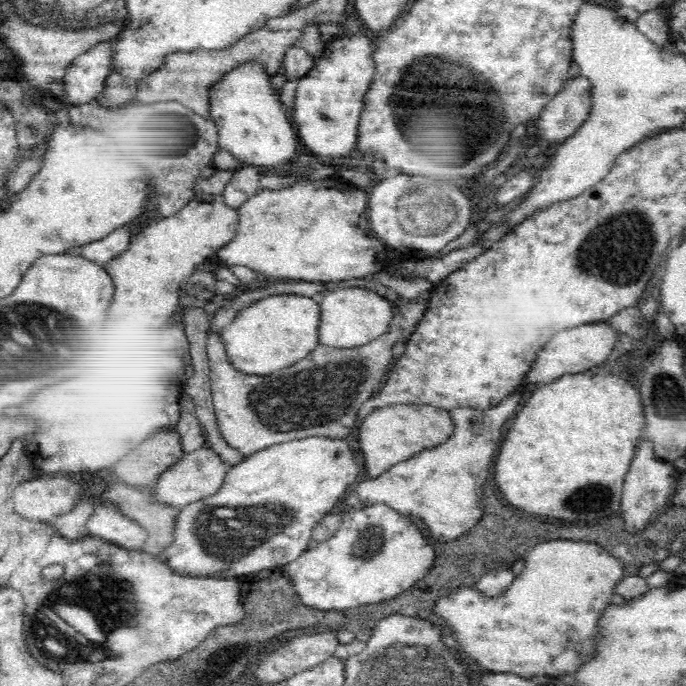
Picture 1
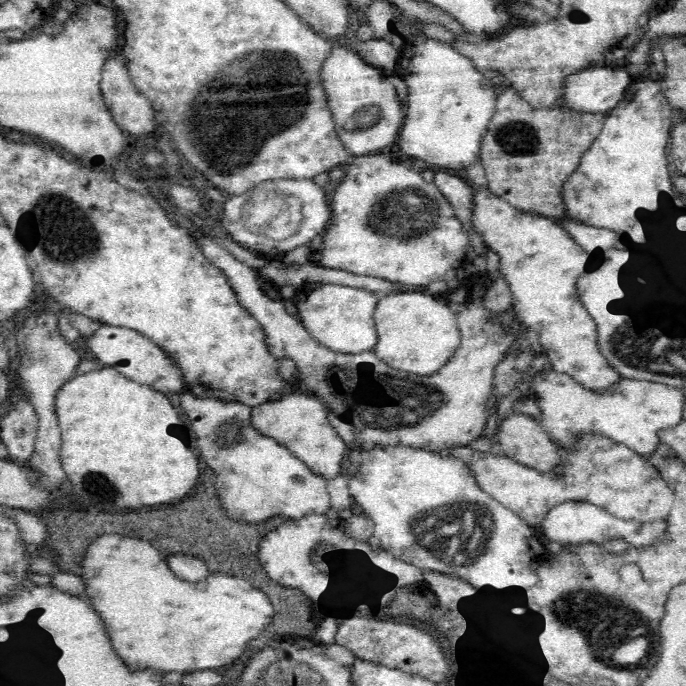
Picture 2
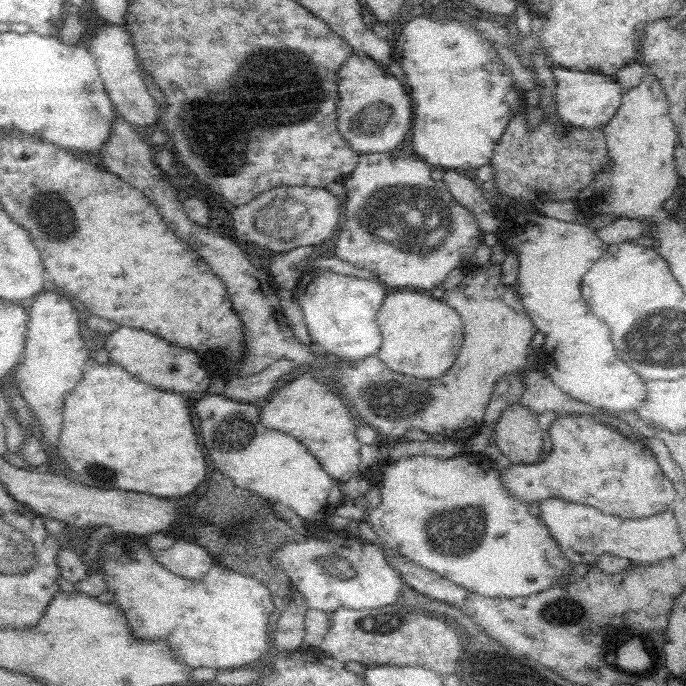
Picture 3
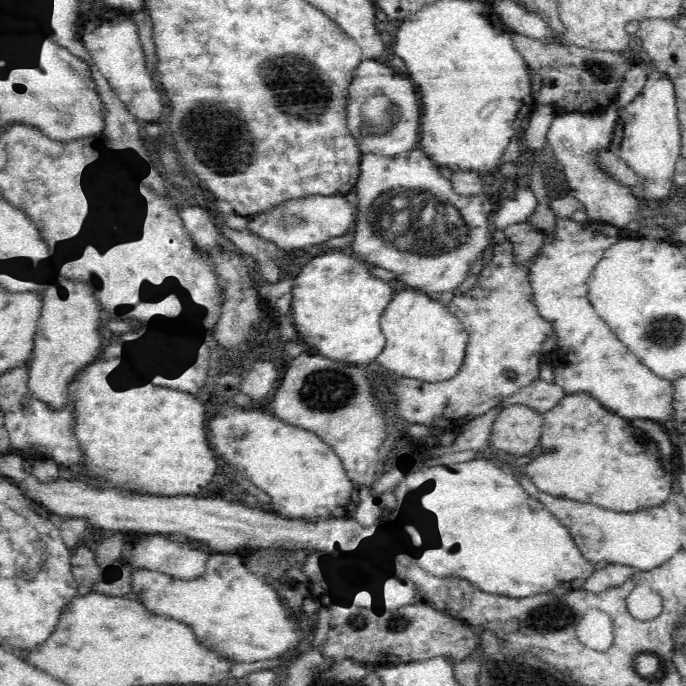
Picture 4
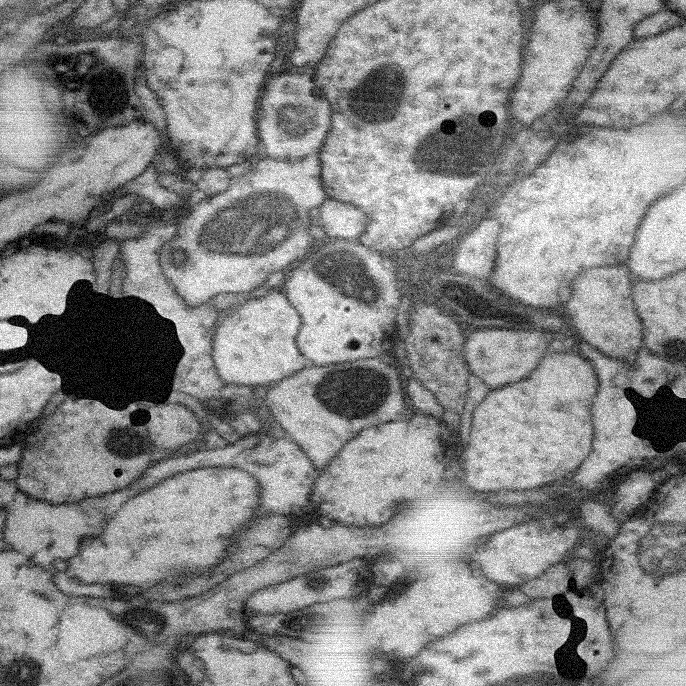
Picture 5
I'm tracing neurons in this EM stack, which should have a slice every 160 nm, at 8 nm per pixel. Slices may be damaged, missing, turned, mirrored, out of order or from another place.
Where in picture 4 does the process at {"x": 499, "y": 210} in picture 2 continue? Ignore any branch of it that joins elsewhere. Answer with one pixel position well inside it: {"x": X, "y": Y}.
{"x": 590, "y": 358}

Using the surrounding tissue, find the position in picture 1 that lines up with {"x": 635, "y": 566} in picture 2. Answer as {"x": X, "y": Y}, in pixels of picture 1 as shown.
{"x": 50, "y": 566}

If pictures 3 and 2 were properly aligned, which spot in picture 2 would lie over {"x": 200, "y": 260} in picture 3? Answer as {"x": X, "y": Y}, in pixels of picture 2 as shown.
{"x": 200, "y": 260}

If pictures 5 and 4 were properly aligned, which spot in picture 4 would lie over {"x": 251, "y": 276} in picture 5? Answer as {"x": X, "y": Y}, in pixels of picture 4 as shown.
{"x": 434, "y": 276}

